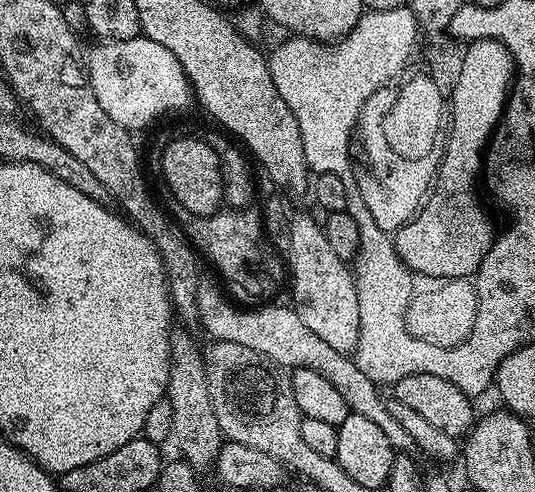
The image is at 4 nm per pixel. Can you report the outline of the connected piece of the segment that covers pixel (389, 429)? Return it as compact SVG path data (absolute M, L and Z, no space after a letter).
M201 282L198 286L200 325L203 331L206 330L209 332L209 337L211 337L212 340L238 342L238 346L246 346L250 350L258 350L258 354L270 358L285 370L291 370L293 368L318 370L318 374L322 374L322 378L327 378L327 380L334 385L334 390L338 390L338 394L342 394L342 398L346 398L346 406L348 409L362 414L362 418L370 418L370 422L374 422L378 426L378 430L382 430L382 434L386 434L386 442L390 442L390 446L397 453L407 453L409 451L407 448L412 448L414 444L410 432L404 430L401 423L390 414L386 400L380 397L381 389L373 382L371 376L362 374L362 370L356 365L355 359L353 359L351 355L334 350L326 342L322 342L322 338L318 338L318 334L314 334L310 330L310 326L306 326L306 322L302 322L302 318L296 313L295 307L272 307L274 306L244 307L229 299L223 291L220 293L214 285L208 284L208 282Z

